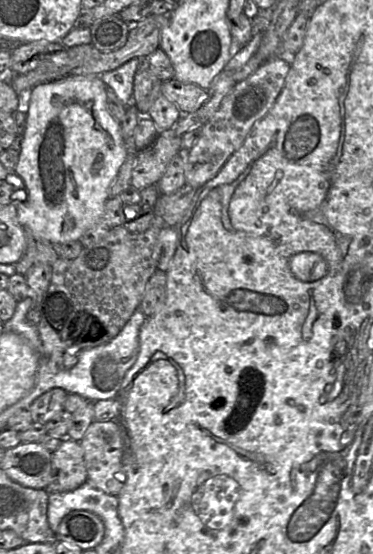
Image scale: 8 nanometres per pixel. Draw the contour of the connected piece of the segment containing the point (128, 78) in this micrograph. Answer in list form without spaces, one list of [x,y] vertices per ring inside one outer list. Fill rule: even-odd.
[[[133,58],[118,68],[100,75],[101,80],[114,91],[124,106],[132,103],[134,77],[142,59]]]

